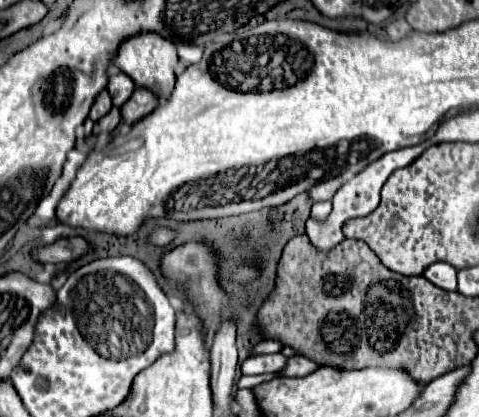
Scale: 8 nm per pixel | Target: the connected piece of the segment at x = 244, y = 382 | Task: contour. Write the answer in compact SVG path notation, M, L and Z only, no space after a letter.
M270 373L270 375L256 375L256 377L246 377L246 375L242 375L242 377L236 381L236 387L238 387L238 389L250 389L250 387L256 387L256 385L260 385L260 383L264 383L264 381L270 381L272 377L278 377L278 375L274 375L274 373Z

